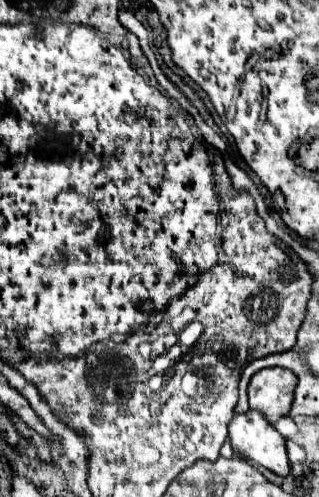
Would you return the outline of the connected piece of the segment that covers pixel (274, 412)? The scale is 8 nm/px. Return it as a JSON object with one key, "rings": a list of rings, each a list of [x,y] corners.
{"rings":[[[277,366],[275,368],[263,368],[249,382],[249,406],[253,410],[259,410],[261,414],[265,414],[267,420],[271,420],[275,424],[281,416],[289,414],[291,404],[293,404],[295,386],[297,386],[297,376],[291,370],[277,368]]]}

